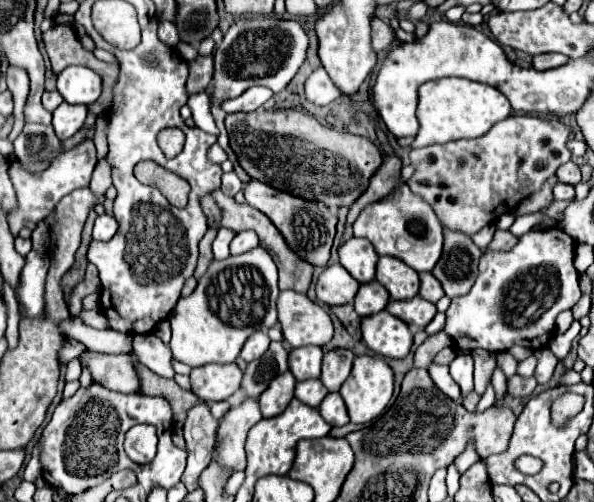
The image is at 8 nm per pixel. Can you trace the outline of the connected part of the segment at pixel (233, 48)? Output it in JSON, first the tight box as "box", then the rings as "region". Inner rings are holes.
{"box":[212,16,308,104],"region":[[[274,16],[236,20],[214,54],[212,102],[222,104],[224,100],[240,96],[250,86],[268,86],[274,92],[282,92],[306,60],[306,50],[308,36],[296,20]]]}

